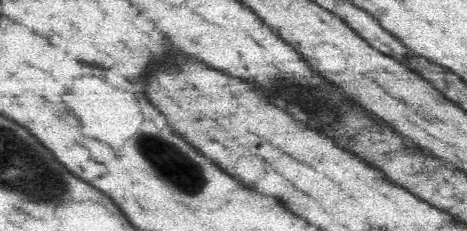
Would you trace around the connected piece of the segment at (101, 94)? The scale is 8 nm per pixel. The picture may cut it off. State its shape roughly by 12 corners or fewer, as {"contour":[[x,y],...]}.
{"contour":[[97,76],[62,98],[83,135],[119,150],[139,132],[139,102]]}

